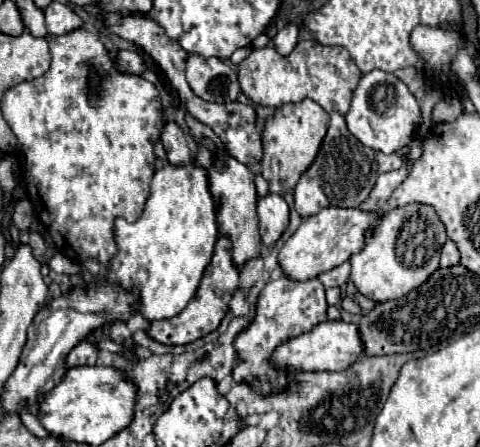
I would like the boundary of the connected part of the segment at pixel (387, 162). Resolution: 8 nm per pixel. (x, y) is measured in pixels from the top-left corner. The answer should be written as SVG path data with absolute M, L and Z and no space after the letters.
M375 153L375 159L377 159L377 169L379 169L379 173L385 173L385 171L395 171L395 169L399 169L401 165L403 165L403 157L401 155L397 155L397 153L389 153L389 155L385 155L385 153Z

